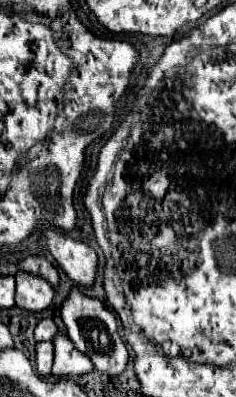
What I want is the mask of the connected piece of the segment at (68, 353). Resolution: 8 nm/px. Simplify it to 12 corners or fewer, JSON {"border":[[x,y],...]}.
{"border":[[57,331],[53,377],[83,375],[91,359]]}

